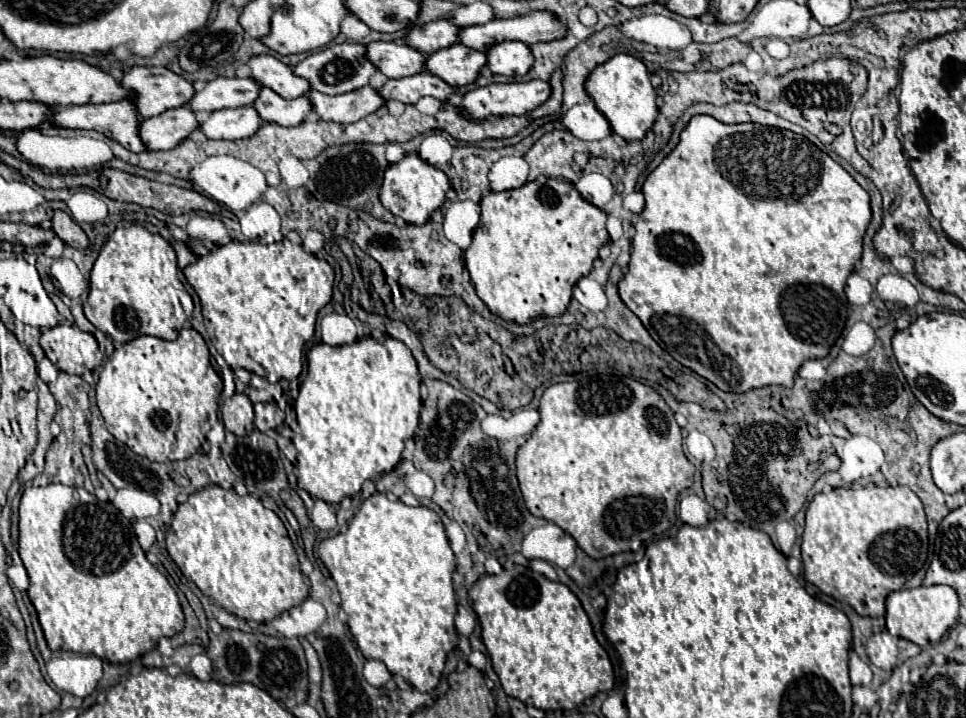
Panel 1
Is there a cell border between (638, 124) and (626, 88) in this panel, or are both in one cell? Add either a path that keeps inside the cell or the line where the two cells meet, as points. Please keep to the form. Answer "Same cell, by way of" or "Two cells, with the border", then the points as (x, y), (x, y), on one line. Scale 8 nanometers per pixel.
Same cell, by way of (625, 117)

